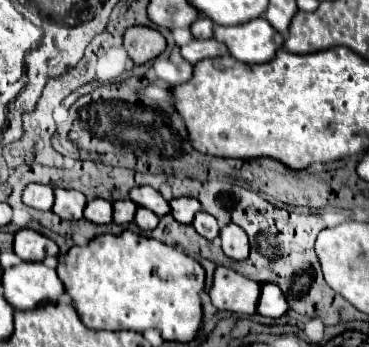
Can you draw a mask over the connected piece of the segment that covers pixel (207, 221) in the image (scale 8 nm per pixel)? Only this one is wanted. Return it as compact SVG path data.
M204 211L196 213L196 217L194 217L194 221L192 221L192 227L194 227L202 237L206 237L208 241L212 241L214 237L218 237L218 233L220 233L220 227L218 227L216 219L214 219L212 215L204 213Z

